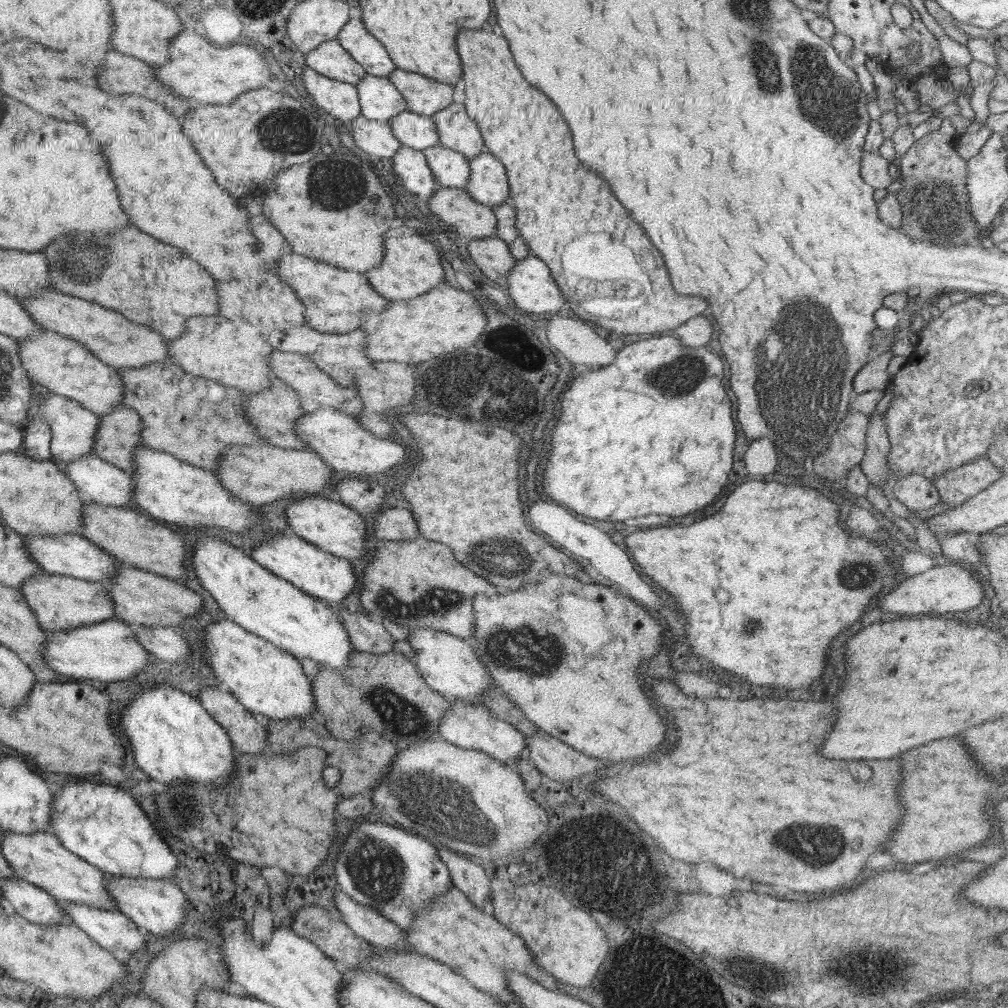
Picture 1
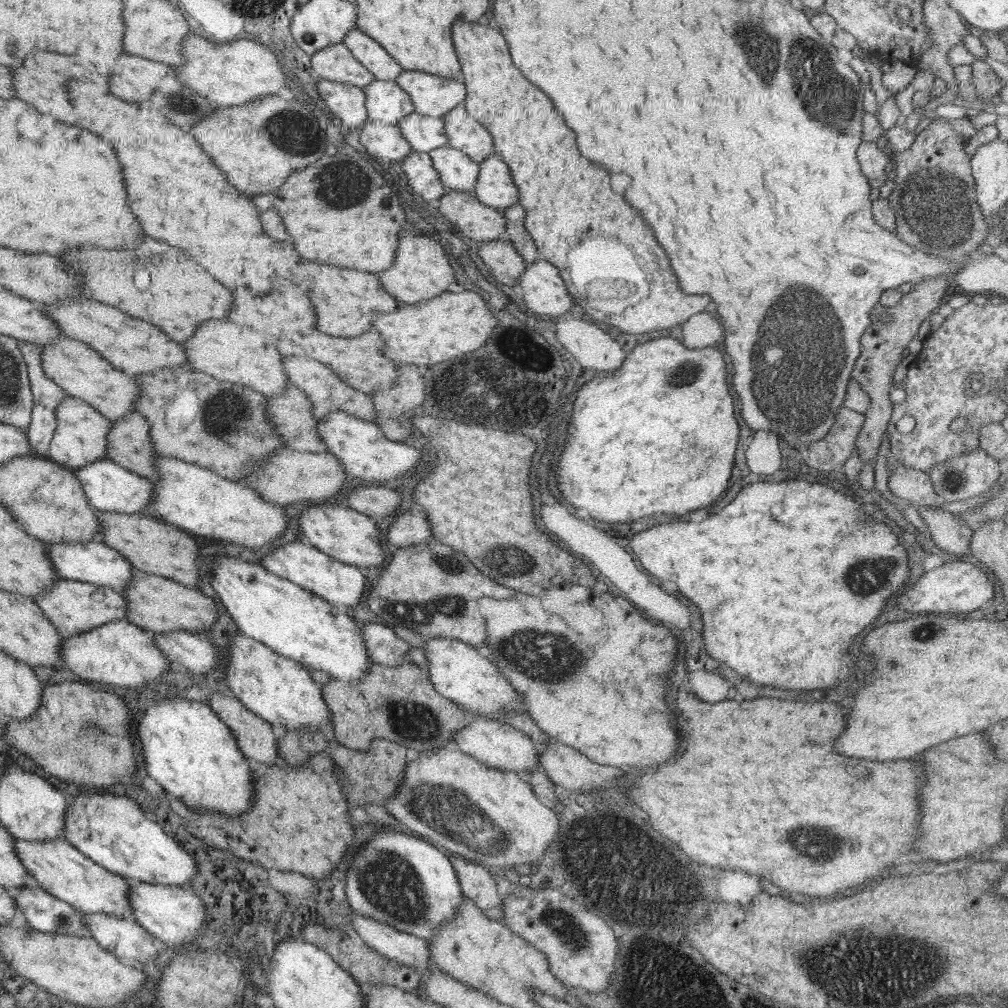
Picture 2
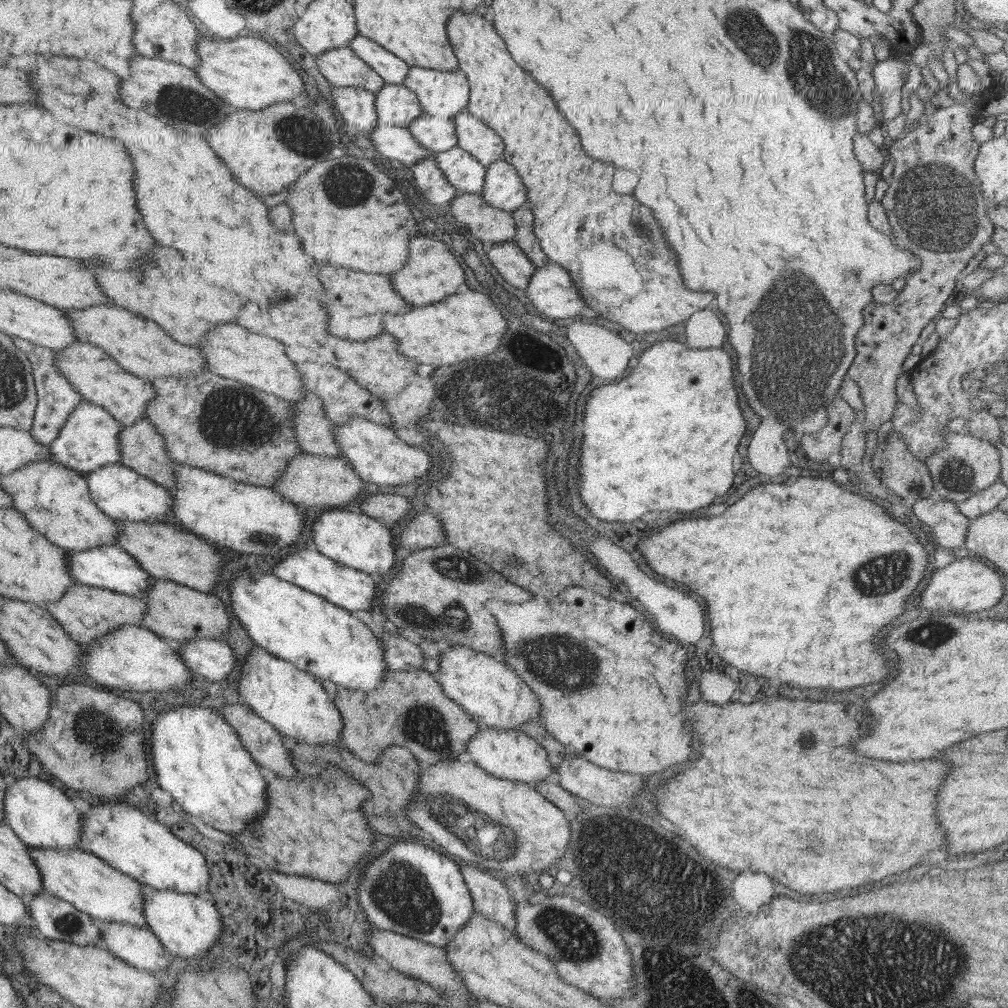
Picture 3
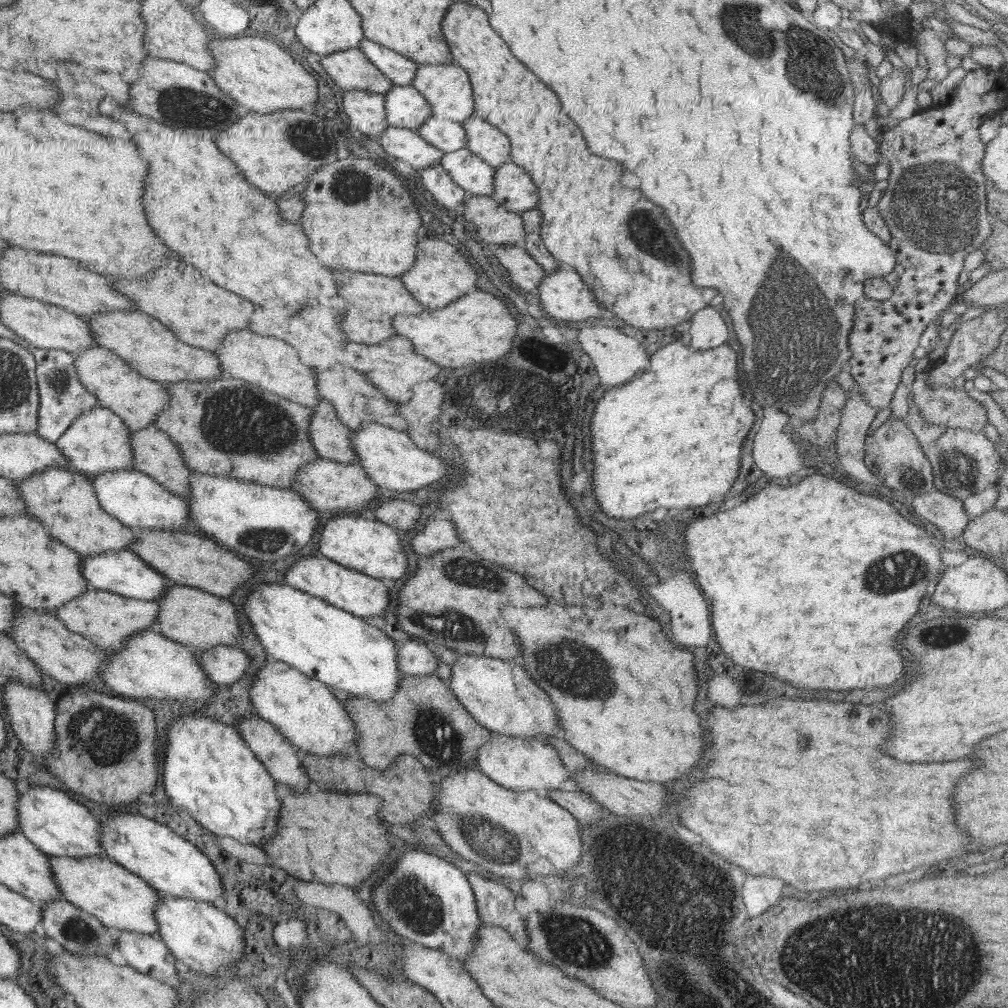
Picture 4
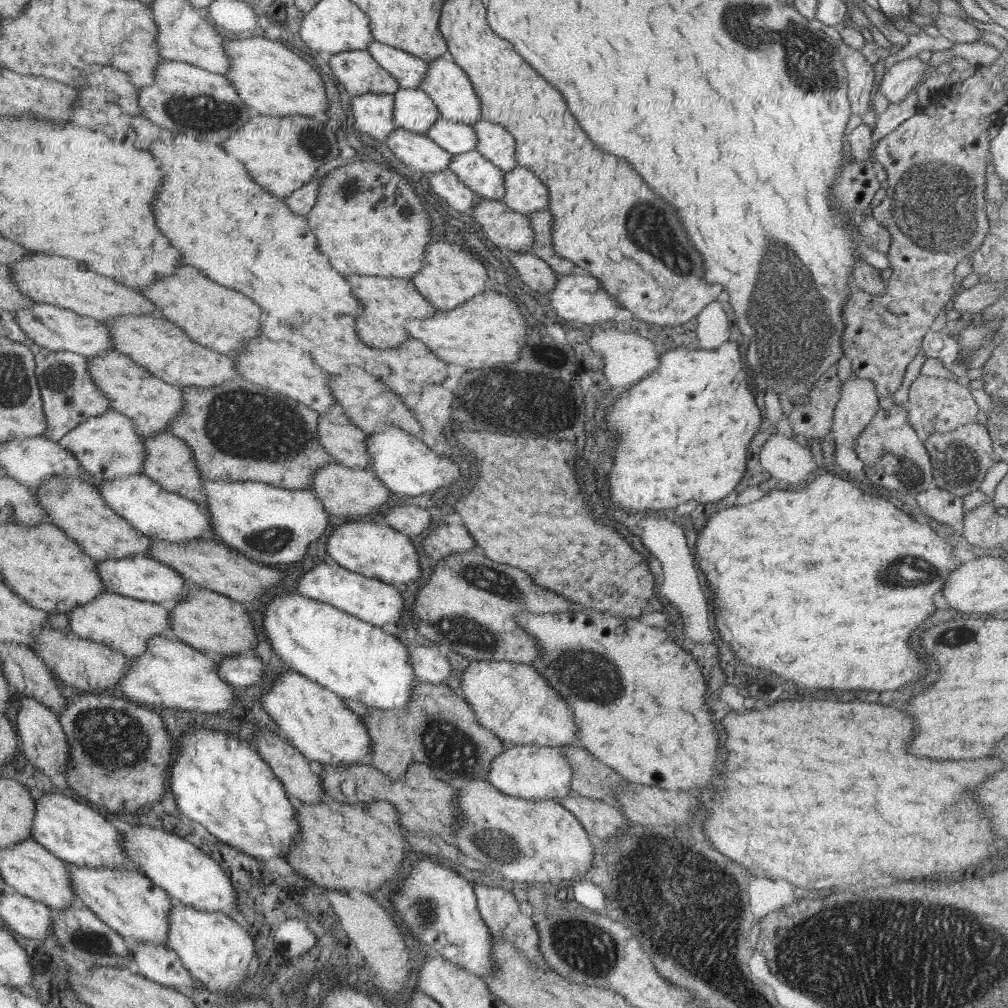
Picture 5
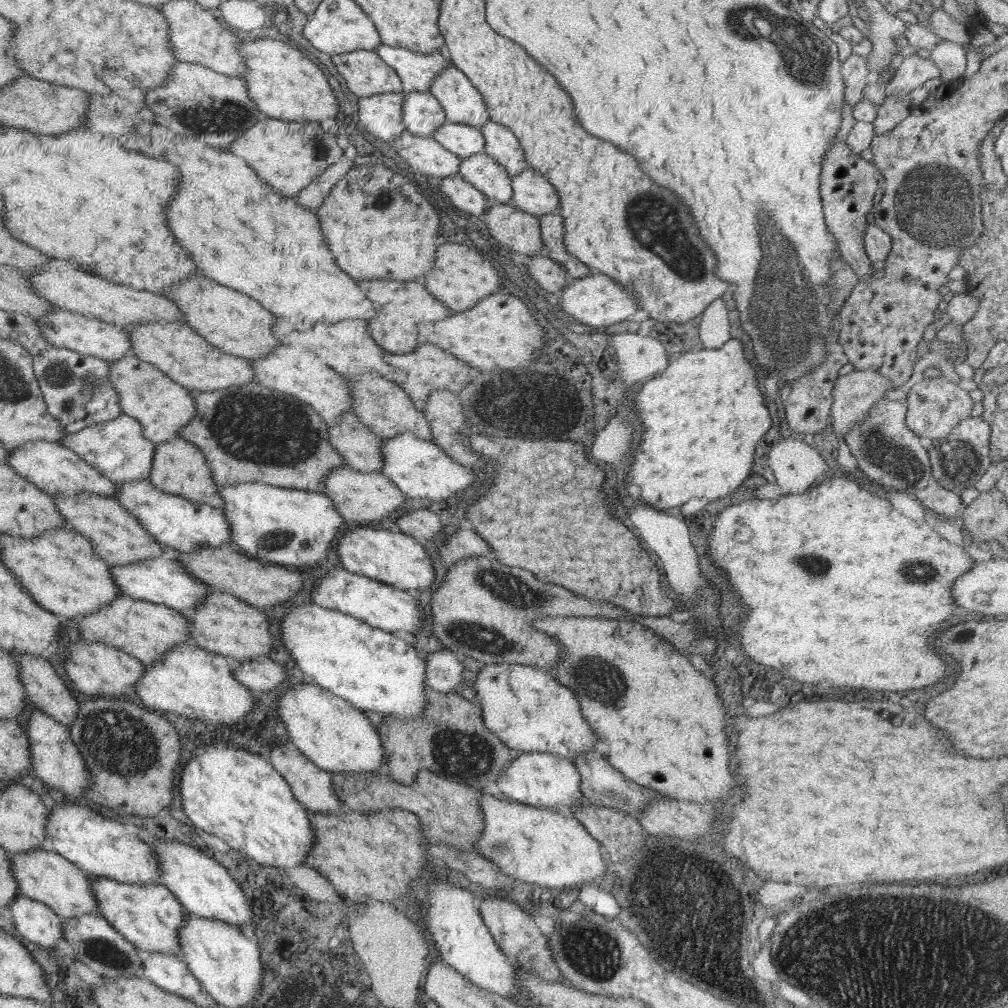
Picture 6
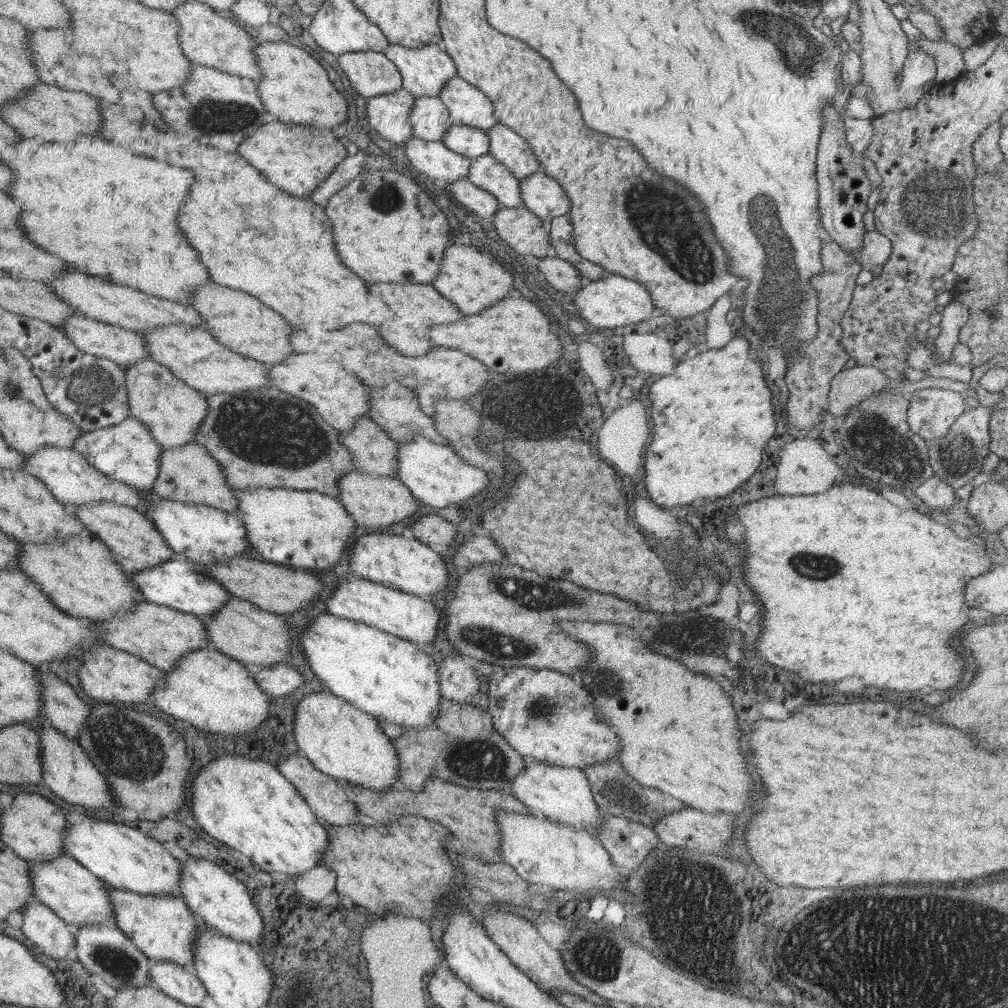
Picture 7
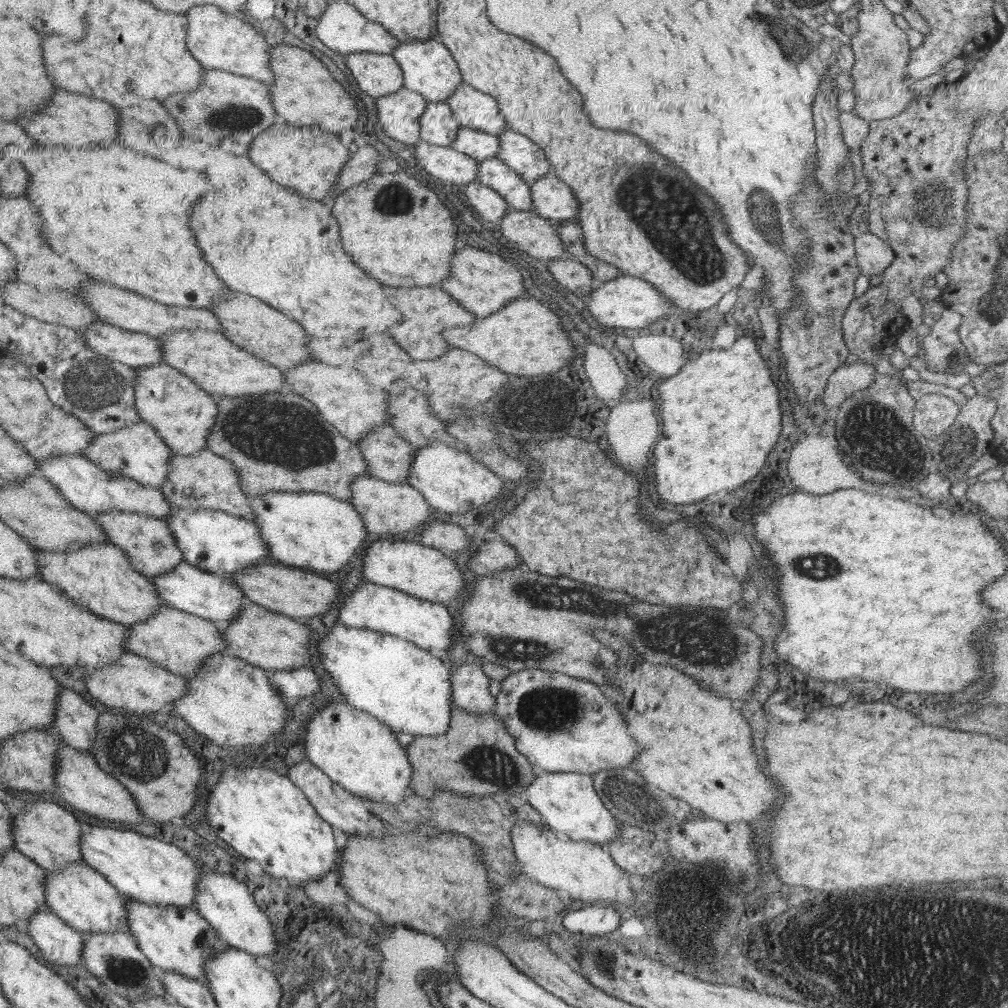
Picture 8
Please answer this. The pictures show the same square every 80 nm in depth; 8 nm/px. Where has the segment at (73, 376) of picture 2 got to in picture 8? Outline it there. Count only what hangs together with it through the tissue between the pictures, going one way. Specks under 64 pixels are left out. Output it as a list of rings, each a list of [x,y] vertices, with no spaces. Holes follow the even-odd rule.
[[[158,362],[155,365],[136,368],[135,394],[139,419],[154,427],[159,438],[170,447],[173,454],[196,454],[206,448],[210,428],[218,417],[218,399],[204,391],[198,383],[194,383],[182,371],[170,367],[165,362]]]

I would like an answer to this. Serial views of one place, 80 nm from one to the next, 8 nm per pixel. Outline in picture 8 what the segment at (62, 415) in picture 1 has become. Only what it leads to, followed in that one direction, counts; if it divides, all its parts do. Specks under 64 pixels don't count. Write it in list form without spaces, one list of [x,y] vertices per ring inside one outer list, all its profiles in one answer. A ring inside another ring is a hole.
[[[141,420],[107,434],[96,432],[90,445],[82,454],[103,470],[122,474],[136,480],[141,486],[156,489],[159,489],[169,476],[170,457],[173,456],[170,447],[159,438],[154,427]]]

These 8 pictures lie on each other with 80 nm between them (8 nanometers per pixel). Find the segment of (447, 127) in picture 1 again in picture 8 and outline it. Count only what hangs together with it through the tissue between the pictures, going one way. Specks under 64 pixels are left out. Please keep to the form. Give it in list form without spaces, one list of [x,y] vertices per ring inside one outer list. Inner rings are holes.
[[[503,130],[503,133],[497,136],[497,152],[495,157],[503,162],[504,166],[513,169],[528,184],[550,174],[549,162],[545,160],[539,146],[535,146],[529,138],[521,134]]]

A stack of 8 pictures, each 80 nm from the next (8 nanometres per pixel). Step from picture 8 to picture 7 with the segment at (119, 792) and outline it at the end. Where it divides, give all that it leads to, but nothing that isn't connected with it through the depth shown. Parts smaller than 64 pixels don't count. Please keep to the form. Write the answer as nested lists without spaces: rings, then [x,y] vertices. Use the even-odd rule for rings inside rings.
[[[45,721],[40,734],[39,762],[43,766],[43,785],[65,803],[77,804],[86,810],[113,810],[114,802],[110,786],[99,769],[87,758],[77,742],[63,736],[61,732]]]

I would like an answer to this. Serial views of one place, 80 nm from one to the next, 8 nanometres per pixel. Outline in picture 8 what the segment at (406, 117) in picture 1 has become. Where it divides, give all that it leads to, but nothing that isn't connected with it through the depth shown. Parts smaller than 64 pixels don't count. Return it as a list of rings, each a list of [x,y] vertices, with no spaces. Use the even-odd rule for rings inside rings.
[[[458,127],[455,141],[451,143],[450,148],[466,154],[477,164],[498,154],[496,136],[485,134],[479,130],[472,130],[469,127]]]

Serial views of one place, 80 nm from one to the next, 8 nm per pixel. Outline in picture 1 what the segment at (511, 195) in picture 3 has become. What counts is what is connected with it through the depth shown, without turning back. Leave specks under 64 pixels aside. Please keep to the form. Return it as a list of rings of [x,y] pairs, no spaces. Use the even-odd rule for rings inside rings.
[[[484,150],[477,154],[469,166],[469,178],[464,192],[474,202],[487,206],[497,206],[508,200],[509,187],[505,169],[499,160]]]

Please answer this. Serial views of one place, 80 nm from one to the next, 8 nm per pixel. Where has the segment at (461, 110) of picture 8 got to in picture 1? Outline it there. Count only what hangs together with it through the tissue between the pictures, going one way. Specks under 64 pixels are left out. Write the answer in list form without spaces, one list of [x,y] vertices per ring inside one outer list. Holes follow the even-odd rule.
[[[393,69],[387,78],[402,94],[407,110],[423,116],[432,116],[453,102],[453,86],[426,76]]]

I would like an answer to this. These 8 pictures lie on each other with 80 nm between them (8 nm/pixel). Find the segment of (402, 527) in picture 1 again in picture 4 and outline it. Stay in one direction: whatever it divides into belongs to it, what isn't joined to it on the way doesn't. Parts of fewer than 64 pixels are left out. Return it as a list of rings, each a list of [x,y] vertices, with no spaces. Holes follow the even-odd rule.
[[[430,516],[423,524],[423,528],[415,532],[409,544],[412,546],[413,552],[422,557],[444,548],[461,546],[457,529],[453,523],[439,519],[438,516]]]

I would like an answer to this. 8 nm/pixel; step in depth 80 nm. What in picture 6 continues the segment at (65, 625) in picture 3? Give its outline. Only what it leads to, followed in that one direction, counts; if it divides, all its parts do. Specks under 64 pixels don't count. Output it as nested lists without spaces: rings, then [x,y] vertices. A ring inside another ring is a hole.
[[[121,594],[109,604],[89,615],[82,615],[77,627],[81,640],[113,646],[140,663],[161,659],[161,655],[176,645],[189,644],[190,624],[179,611],[155,603],[132,599]]]

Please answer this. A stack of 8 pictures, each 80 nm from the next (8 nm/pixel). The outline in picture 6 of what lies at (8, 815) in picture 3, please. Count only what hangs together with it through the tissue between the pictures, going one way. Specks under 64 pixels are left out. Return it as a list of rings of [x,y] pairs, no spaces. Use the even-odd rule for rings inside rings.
[[[63,801],[50,809],[44,844],[47,851],[62,855],[88,876],[104,876],[127,884],[158,884],[162,881],[154,848],[134,833],[127,832],[123,822],[114,818],[105,820],[105,816],[101,820],[97,812],[91,812],[90,806],[81,808],[78,803],[70,805]]]

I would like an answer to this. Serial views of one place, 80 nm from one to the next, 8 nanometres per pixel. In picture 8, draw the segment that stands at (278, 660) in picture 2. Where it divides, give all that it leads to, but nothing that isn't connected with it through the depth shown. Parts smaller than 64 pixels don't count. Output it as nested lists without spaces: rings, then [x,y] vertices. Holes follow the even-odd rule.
[[[344,701],[329,703],[308,719],[303,752],[306,760],[326,774],[331,782],[337,783],[347,793],[362,800],[363,798],[376,800],[383,804],[397,805],[406,801],[407,798],[415,797],[415,792],[409,788],[412,766],[405,758],[405,750],[399,746],[392,729],[386,724],[379,722],[370,713],[356,709]]]

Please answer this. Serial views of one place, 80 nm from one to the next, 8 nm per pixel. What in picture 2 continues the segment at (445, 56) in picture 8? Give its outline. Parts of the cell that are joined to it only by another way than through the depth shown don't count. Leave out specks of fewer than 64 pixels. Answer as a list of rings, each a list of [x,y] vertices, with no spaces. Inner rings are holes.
[[[355,24],[344,34],[341,43],[377,80],[394,81],[402,71],[399,63],[380,44],[356,28]]]

